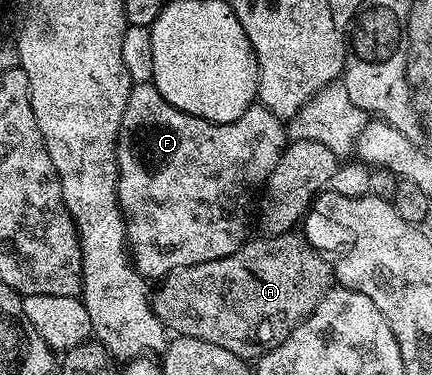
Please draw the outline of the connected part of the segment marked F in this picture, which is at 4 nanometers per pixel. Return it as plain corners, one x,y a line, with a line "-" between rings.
138,82
133,85
126,108
122,112
122,124
120,132
116,136
116,195
120,201
120,211
124,217
124,232
126,235
127,252
131,257
132,265
145,280
159,280
172,270
183,266
202,264
206,260
218,260
222,256
230,256
230,252
238,252
238,248
249,241
248,234
248,209
253,209
252,193
259,191
268,181
268,177
275,170
279,158
284,152
286,145
286,126
281,118
274,116
265,106
253,104
242,112
238,120
230,124
218,124
210,120
202,120
198,116
190,116
174,104
170,104
158,92
158,88
151,82

